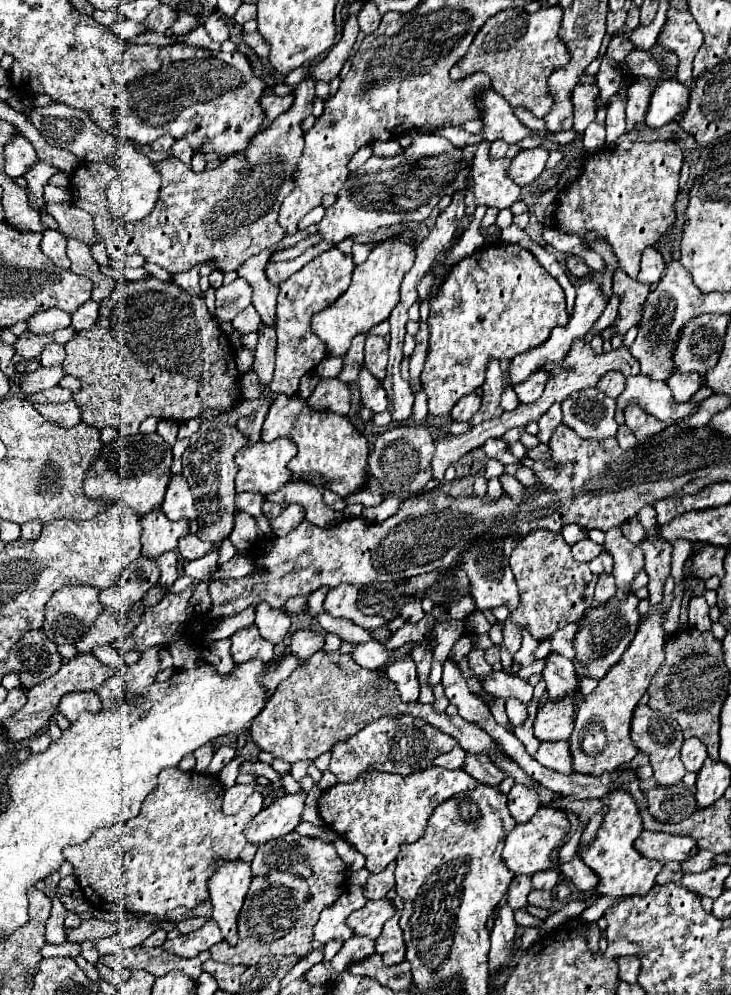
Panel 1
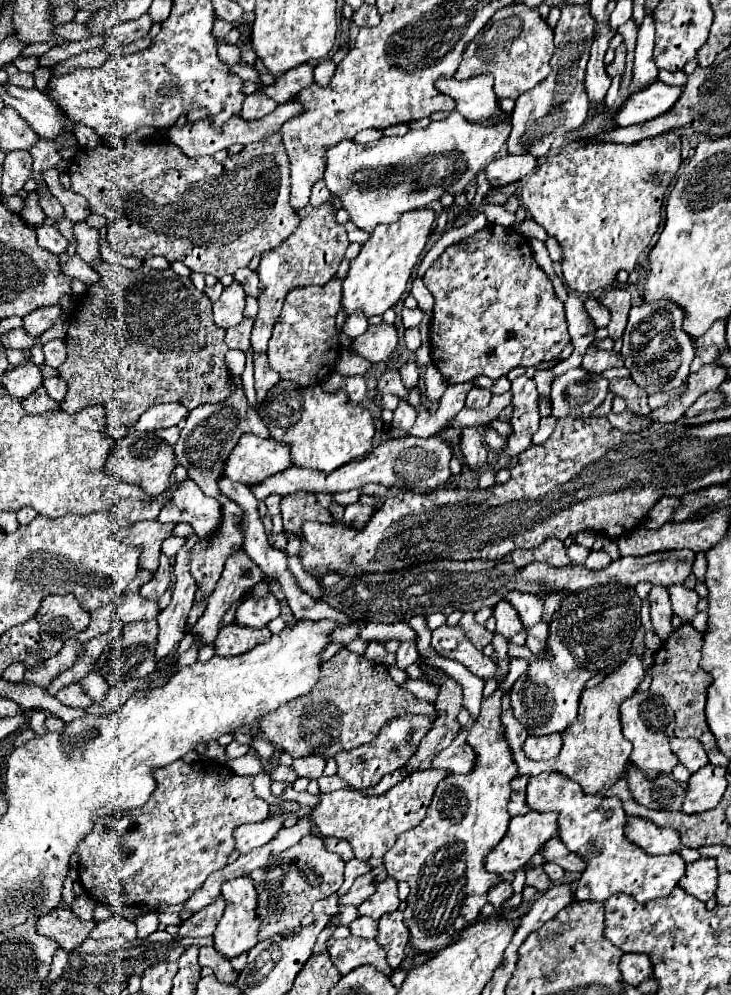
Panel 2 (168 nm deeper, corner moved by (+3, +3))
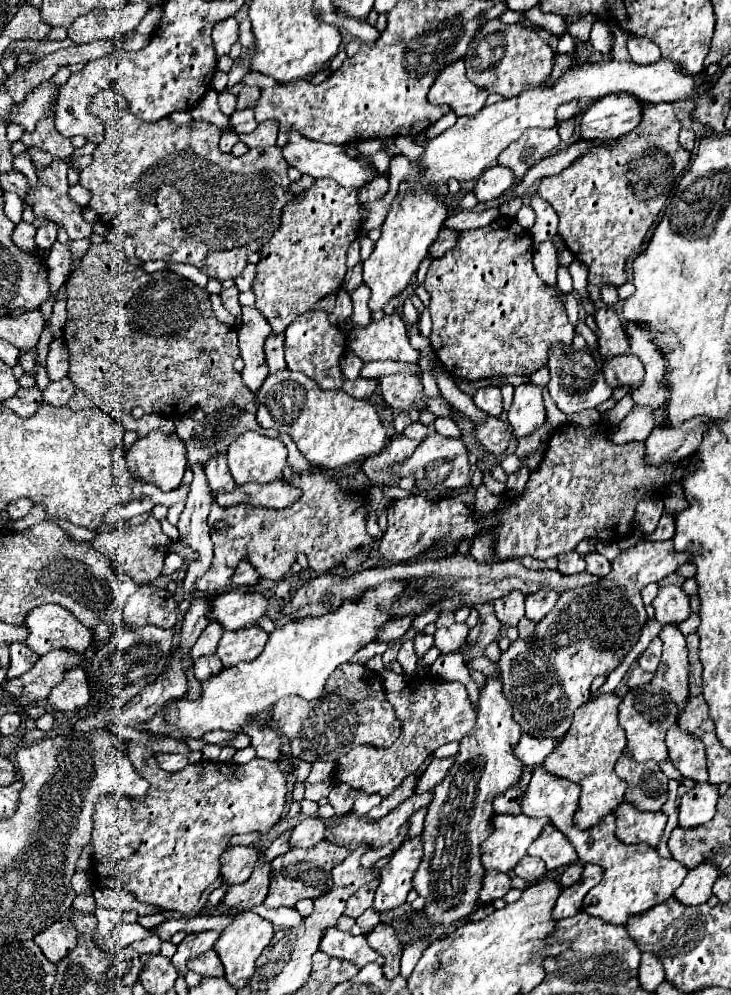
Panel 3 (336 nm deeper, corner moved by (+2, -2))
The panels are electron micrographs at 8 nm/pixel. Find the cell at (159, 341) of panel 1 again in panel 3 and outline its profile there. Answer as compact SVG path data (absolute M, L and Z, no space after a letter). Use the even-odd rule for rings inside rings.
M104 241L102 245L90 245L80 269L68 277L66 289L68 321L64 327L64 341L70 351L68 377L76 387L68 401L72 411L98 407L110 415L112 411L130 413L134 407L142 407L146 413L172 417L184 415L196 407L204 413L212 413L216 407L230 403L244 407L256 399L242 383L240 373L232 367L234 359L240 355L236 329L216 321L210 295L192 281L174 271L146 273L142 267L128 265L124 251Z

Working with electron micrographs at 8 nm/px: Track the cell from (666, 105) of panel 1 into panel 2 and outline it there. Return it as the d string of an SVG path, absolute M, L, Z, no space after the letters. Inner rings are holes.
M661 80L633 92L617 110L613 122L617 126L633 126L645 120L657 118L659 114L671 110L671 106L681 96L681 88L667 86Z

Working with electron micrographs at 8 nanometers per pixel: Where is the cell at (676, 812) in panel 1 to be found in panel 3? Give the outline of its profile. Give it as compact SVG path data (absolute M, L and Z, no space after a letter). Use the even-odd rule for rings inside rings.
M628 753L616 761L616 773L628 783L624 799L638 811L660 811L668 799L668 777L654 761L636 765Z

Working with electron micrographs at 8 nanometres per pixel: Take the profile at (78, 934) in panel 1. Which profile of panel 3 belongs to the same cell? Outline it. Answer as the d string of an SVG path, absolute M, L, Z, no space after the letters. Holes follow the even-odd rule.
M56 921L54 925L38 933L34 941L52 963L58 963L64 955L68 955L76 947L78 931L72 925L72 921Z

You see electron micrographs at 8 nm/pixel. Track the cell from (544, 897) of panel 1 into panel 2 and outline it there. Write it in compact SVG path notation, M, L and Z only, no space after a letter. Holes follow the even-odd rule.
M541 866L525 868L525 876L527 876L525 884L535 886L539 892L545 892L545 890L551 886L551 882L549 882L549 878L547 878L547 874L543 872L543 868L541 868Z

